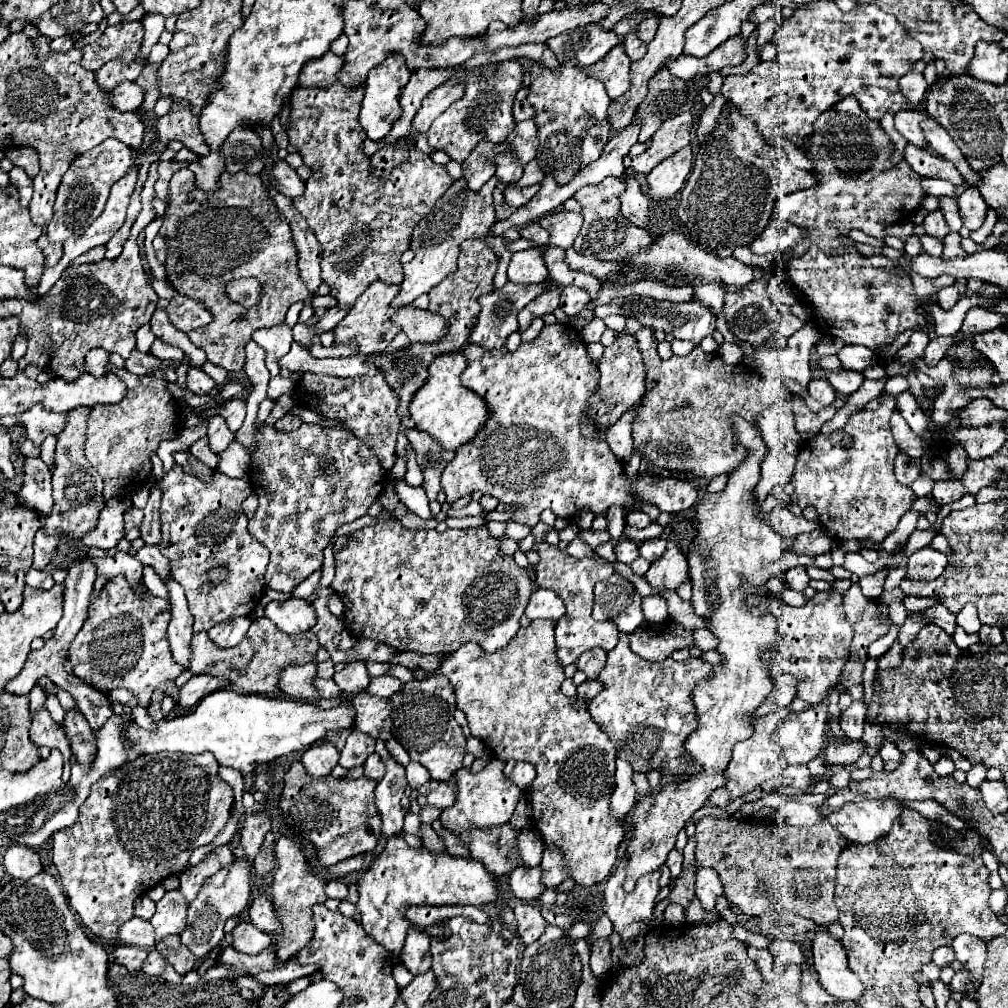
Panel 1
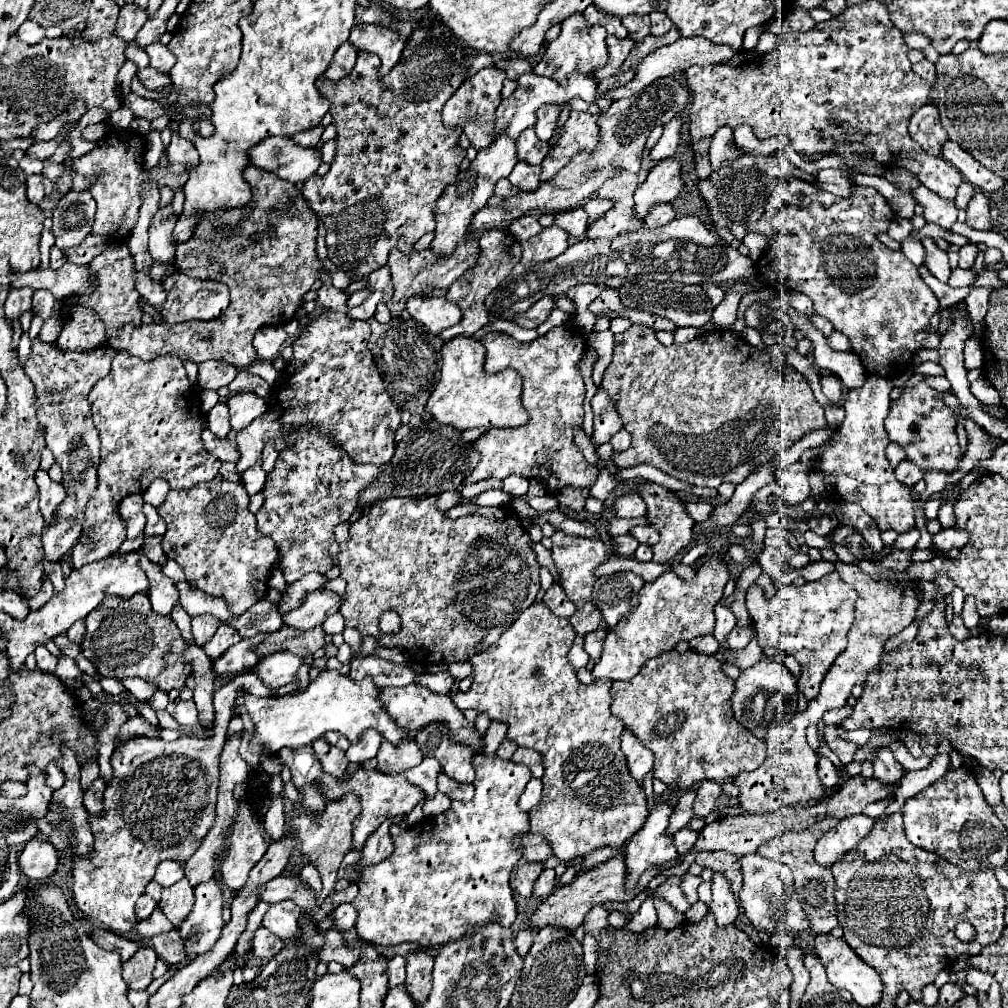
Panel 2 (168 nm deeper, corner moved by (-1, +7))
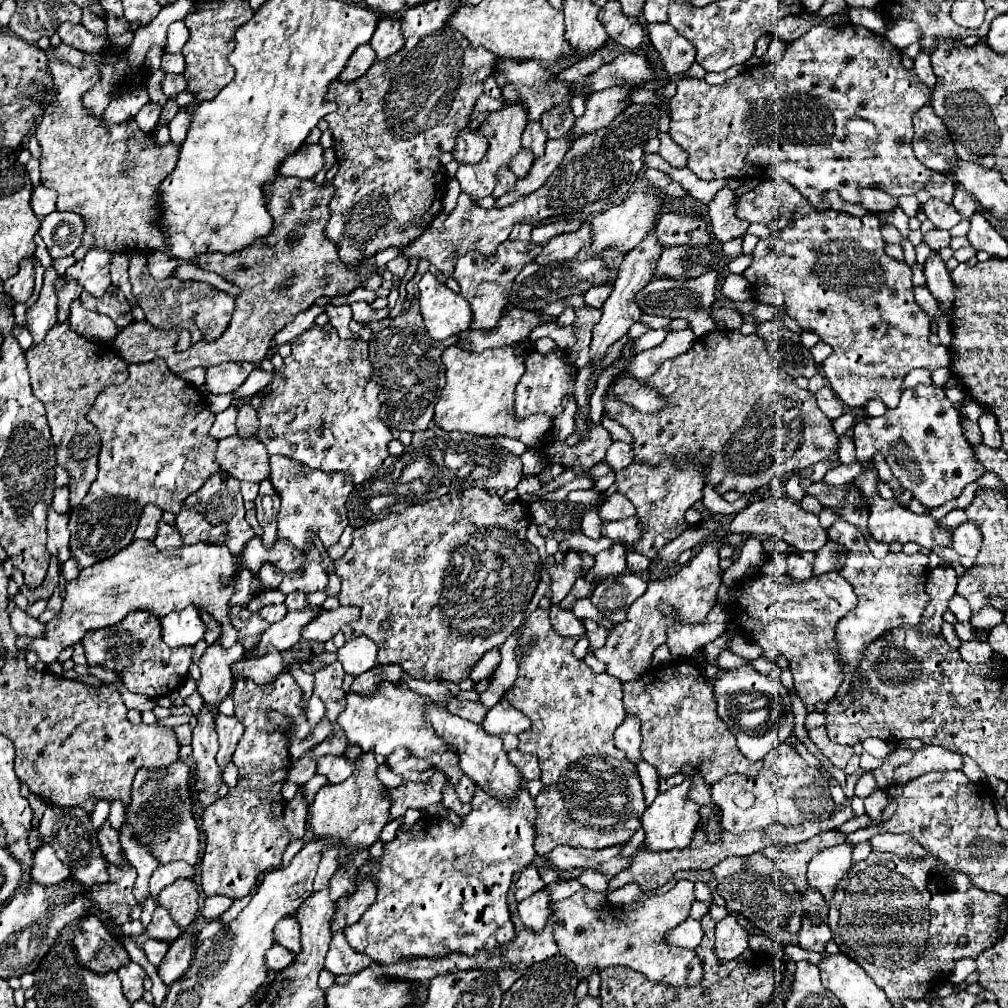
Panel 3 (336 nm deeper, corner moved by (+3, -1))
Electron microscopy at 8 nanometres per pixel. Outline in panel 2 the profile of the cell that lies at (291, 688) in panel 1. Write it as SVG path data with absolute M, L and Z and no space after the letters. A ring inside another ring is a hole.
M284 651L284 653L272 653L260 659L250 671L256 673L264 685L282 687L294 681L294 675L302 663L304 661L300 657L292 655L290 651Z

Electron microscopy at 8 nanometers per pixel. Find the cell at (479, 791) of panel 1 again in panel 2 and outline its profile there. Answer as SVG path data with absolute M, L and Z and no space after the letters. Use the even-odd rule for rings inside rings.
M476 755L472 765L476 769L476 795L470 803L452 801L452 807L446 813L414 823L412 827L416 829L402 829L396 823L390 827L394 853L386 861L364 869L358 883L358 895L352 903L358 911L356 933L362 939L388 939L388 945L412 941L422 947L436 947L460 939L462 935L470 935L474 927L486 923L512 927L516 921L510 873L522 859L522 849L514 847L514 837L530 831L528 813L520 811L518 799L532 775L526 765L504 761L498 755Z

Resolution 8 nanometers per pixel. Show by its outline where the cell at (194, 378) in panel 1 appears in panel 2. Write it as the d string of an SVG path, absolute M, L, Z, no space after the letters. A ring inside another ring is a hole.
M204 361L200 367L200 387L202 389L220 389L224 385L230 385L238 373L238 367L226 363L226 361Z

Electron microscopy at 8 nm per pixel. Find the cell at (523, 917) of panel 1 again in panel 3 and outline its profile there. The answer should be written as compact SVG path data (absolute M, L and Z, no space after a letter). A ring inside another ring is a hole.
M502 967L502 969L498 969L498 983L502 985L502 991L508 991L510 985L512 985L520 975L522 975L522 973L520 973L518 967L516 967L516 969L512 969L512 967Z

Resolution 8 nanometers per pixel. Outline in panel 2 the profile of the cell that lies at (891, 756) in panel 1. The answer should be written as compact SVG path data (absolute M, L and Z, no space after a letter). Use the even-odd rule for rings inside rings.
M880 749L878 757L874 761L874 779L878 779L880 783L898 783L900 777L904 773L904 767L894 759L890 749Z

